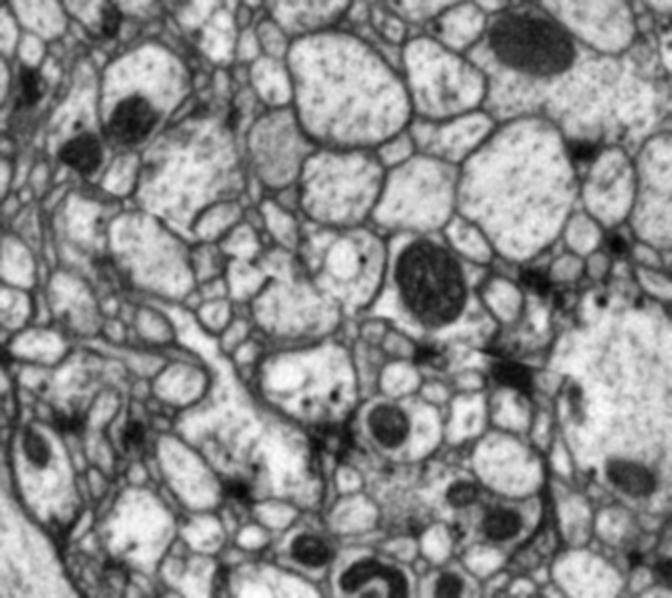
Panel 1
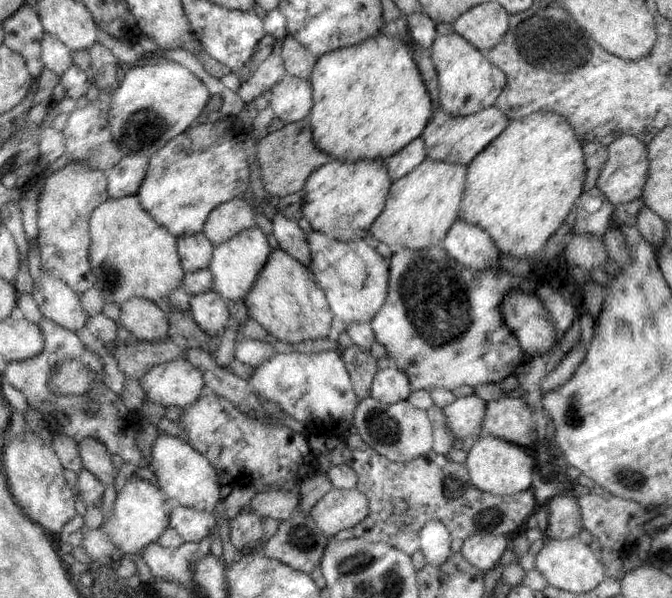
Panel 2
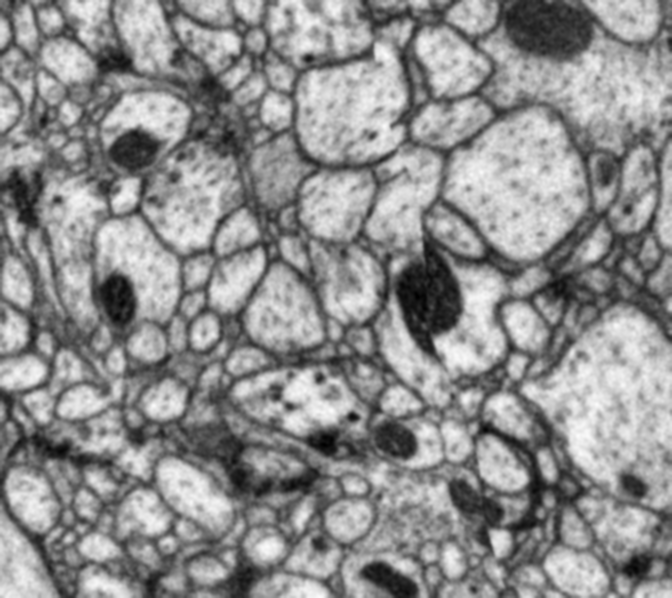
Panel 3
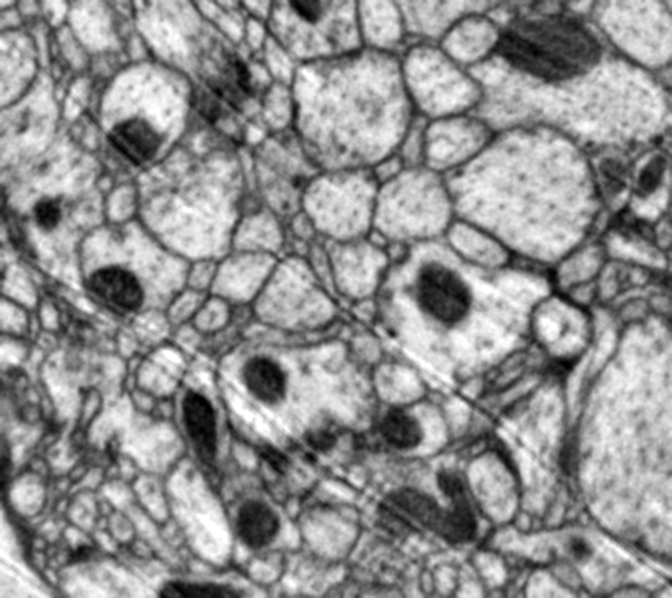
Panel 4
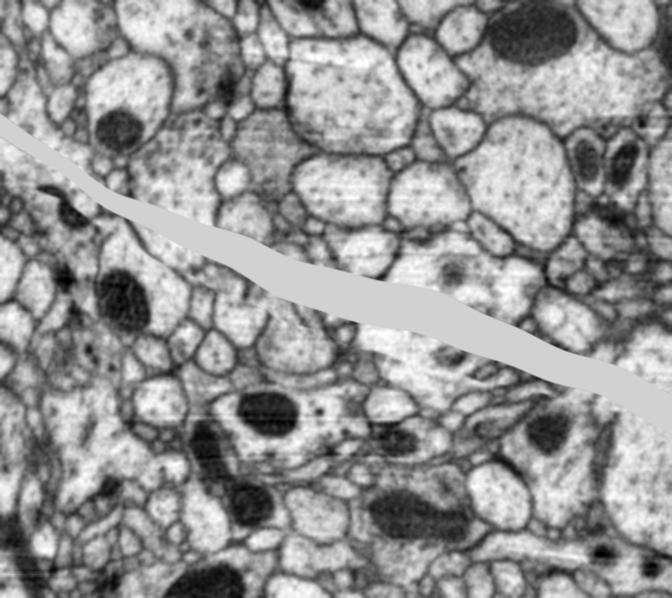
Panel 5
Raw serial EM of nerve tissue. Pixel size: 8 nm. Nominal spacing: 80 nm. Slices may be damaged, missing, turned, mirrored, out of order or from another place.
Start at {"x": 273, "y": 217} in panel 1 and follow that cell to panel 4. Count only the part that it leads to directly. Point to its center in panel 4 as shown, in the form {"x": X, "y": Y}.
{"x": 320, "y": 262}

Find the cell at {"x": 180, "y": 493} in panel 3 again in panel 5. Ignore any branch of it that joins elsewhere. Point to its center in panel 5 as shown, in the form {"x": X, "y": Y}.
{"x": 206, "y": 524}

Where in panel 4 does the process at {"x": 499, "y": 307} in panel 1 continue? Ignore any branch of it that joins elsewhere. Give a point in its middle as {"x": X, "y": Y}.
{"x": 564, "y": 331}

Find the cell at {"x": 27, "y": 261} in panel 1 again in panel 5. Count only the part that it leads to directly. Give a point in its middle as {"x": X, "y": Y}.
{"x": 35, "y": 290}

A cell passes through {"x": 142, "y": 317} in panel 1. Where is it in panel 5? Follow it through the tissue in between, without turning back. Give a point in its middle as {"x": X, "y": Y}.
{"x": 150, "y": 352}

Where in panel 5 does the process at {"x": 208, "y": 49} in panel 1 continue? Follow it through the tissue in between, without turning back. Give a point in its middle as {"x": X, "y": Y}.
{"x": 221, "y": 0}

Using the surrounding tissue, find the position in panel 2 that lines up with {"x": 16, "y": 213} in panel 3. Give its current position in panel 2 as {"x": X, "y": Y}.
{"x": 13, "y": 197}

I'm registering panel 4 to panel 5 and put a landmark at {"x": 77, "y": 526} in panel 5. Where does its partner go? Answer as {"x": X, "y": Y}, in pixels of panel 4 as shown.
{"x": 65, "y": 489}

